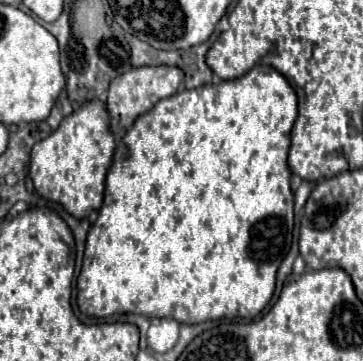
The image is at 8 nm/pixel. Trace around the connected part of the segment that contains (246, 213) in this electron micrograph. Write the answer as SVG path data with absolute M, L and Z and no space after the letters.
M256 65L246 75L218 85L202 85L184 89L172 97L160 99L148 113L140 115L132 129L124 133L114 151L112 167L106 175L104 203L98 219L88 231L82 271L78 275L78 307L92 317L108 317L114 313L140 313L146 317L172 317L180 323L202 323L222 317L252 319L270 303L276 287L276 271L288 255L294 231L294 193L290 189L292 171L288 167L290 131L298 117L298 97L286 77L272 65Z

